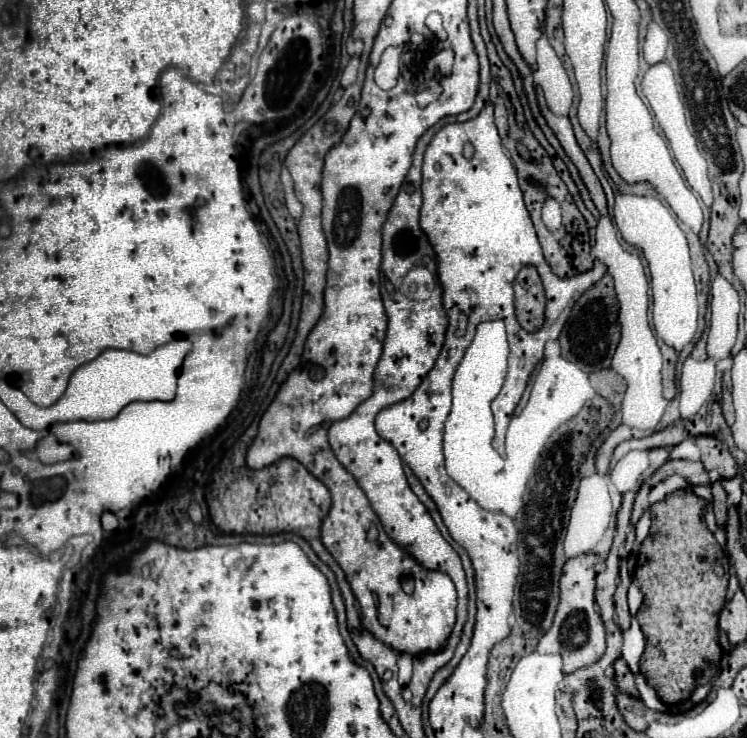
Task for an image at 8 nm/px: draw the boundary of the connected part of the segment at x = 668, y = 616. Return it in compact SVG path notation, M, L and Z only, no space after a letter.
M690 487L678 489L664 501L654 503L650 535L644 539L636 563L634 583L644 593L644 603L636 619L646 637L646 649L640 659L640 673L666 705L678 705L690 699L698 685L708 683L712 667L720 663L718 615L726 601L726 577L694 575L694 571L714 571L712 567L694 567L694 559L708 559L714 565L722 557L722 547L704 523L706 501L696 497Z

